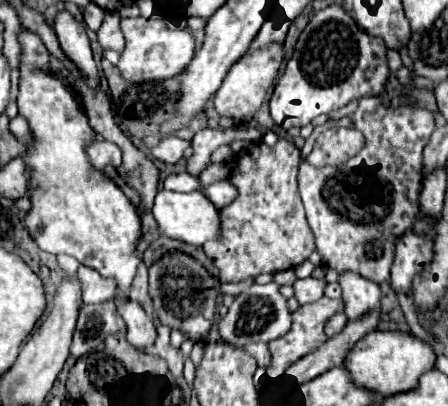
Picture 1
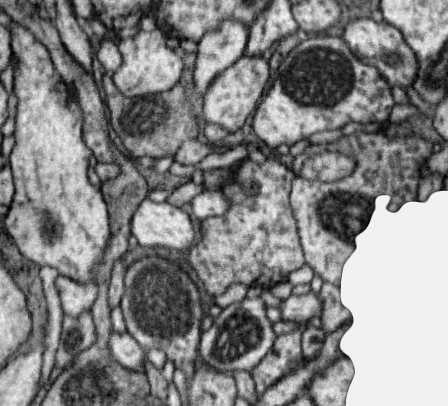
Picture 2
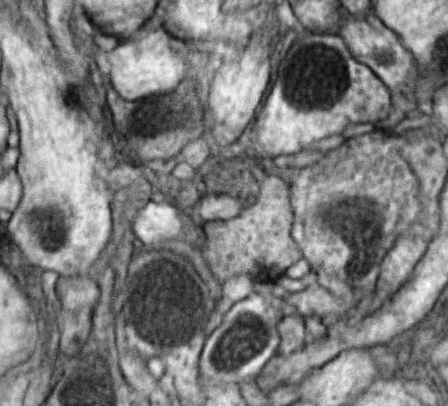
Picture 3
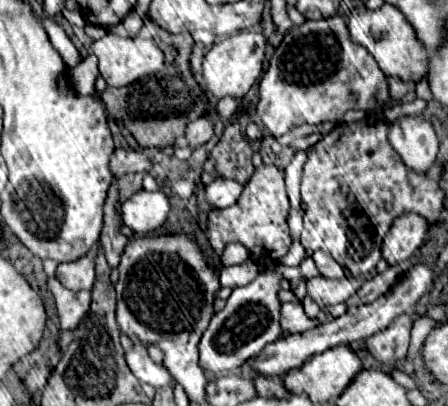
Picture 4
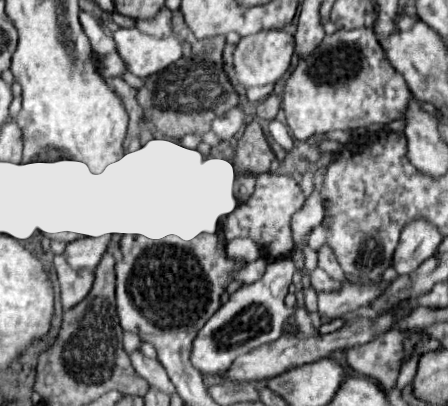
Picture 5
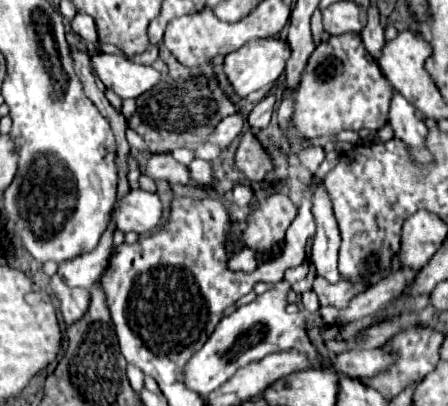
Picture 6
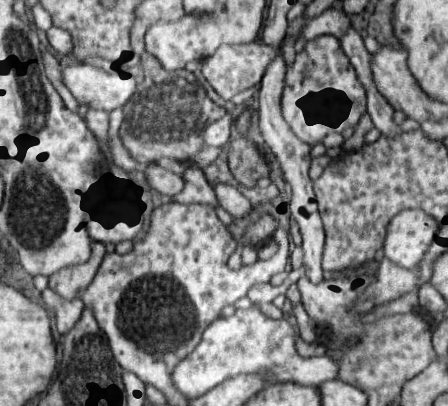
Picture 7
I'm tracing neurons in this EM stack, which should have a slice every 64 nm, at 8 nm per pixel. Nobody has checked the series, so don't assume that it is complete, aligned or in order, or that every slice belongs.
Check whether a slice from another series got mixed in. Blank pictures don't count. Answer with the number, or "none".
none

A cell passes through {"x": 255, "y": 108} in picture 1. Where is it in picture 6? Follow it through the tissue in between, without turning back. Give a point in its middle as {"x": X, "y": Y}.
{"x": 259, "y": 62}

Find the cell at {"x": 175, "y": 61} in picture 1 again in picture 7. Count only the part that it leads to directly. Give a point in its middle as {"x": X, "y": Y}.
{"x": 102, "y": 92}

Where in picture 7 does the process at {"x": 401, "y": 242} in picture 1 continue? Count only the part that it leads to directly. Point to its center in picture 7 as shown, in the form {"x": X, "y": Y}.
{"x": 410, "y": 233}

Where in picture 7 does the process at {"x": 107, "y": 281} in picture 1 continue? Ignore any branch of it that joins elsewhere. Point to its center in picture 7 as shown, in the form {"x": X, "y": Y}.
{"x": 67, "y": 282}

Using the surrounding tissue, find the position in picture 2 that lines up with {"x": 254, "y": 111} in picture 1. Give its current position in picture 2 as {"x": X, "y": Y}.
{"x": 236, "y": 128}

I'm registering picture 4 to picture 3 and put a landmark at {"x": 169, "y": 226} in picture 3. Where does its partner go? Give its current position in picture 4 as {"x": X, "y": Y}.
{"x": 163, "y": 219}

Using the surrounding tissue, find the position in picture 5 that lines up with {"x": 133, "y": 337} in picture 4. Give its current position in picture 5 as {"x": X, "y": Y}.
{"x": 133, "y": 327}

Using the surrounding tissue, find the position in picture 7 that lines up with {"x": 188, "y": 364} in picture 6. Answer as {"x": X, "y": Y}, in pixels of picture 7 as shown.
{"x": 183, "y": 365}

